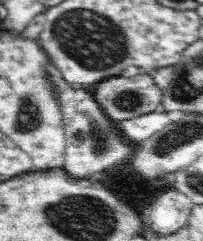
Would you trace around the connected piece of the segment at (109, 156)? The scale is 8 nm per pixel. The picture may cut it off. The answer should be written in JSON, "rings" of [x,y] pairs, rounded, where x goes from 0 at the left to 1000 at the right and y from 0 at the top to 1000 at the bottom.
{"rings":[[[281,303],[271,307],[271,349],[286,349],[325,539],[325,660],[310,697],[330,718],[350,718],[374,743],[438,739],[438,722],[507,714],[547,680],[576,680],[606,656],[645,647],[645,622],[665,622],[665,610],[596,568],[562,502],[512,473],[507,444],[473,423],[468,394],[394,357],[345,353]]]}

